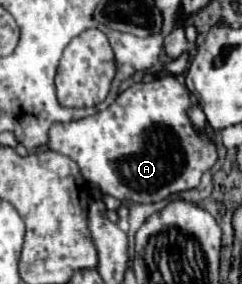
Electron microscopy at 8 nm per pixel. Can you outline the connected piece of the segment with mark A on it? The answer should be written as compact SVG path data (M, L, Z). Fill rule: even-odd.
M163 75L163 77L157 77L155 81L151 83L135 83L131 85L129 89L125 89L123 93L119 93L119 97L115 99L115 103L111 103L107 109L91 115L91 117L85 117L81 121L69 121L69 125L53 125L53 129L49 129L49 141L47 141L47 147L55 153L63 153L67 157L71 157L79 169L81 169L81 175L83 179L91 185L91 187L99 187L105 195L111 195L123 203L155 203L155 201L163 201L167 199L169 195L173 193L179 193L179 191L187 191L187 189L193 189L199 185L201 177L205 171L209 171L215 161L217 161L217 147L213 143L213 139L205 133L205 131L197 131L187 115L189 111L189 105L191 105L191 95L187 91L185 85L181 85L173 75Z

